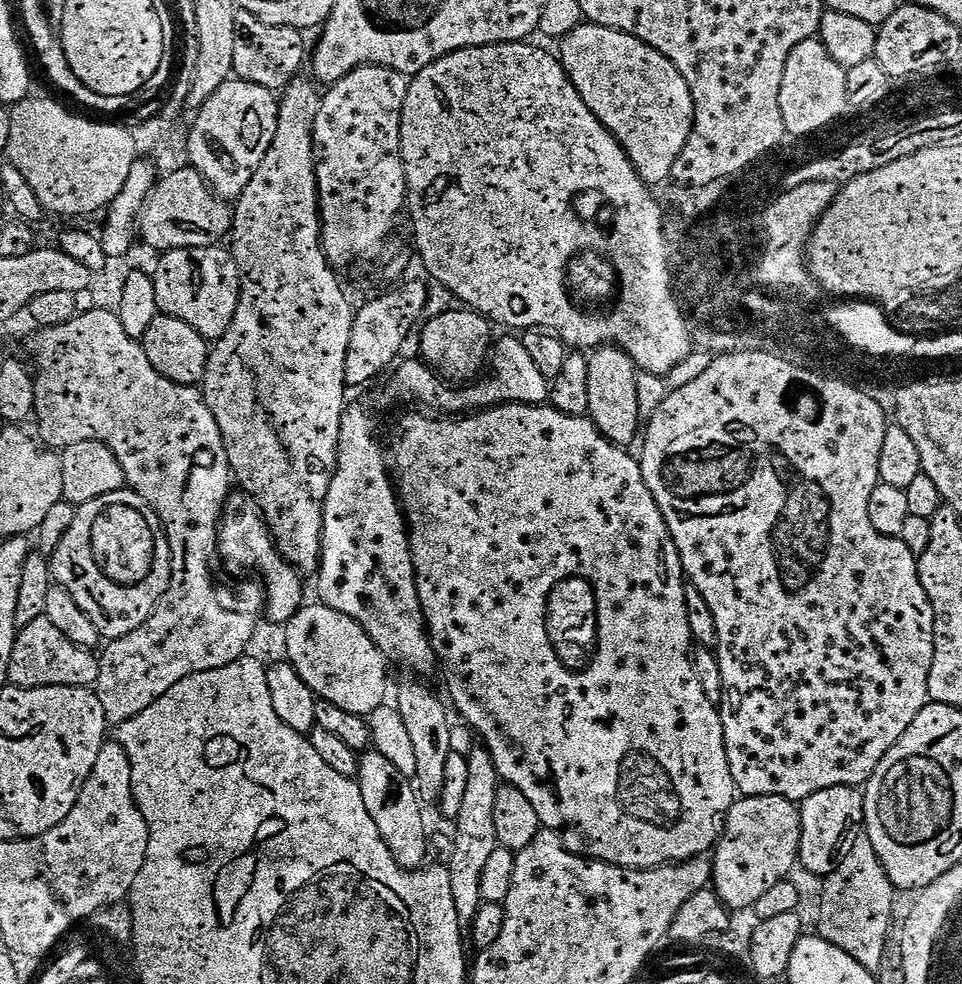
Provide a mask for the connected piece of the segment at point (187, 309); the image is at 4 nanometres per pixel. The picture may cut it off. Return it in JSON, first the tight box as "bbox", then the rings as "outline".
{"bbox":[152,246,242,342],"outline":[[[224,246],[173,248],[159,259],[152,281],[161,313],[185,320],[209,342],[220,340],[230,322],[234,322],[240,301],[242,268],[237,264],[235,255],[229,249],[227,252]]]}

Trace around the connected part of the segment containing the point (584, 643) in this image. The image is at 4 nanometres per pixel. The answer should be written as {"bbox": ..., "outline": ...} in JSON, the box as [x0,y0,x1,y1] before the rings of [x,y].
{"bbox":[547,577,599,672],"outline":[[[568,577],[563,582],[559,583],[558,586],[554,588],[551,592],[551,598],[548,600],[548,616],[547,616],[547,634],[551,640],[552,650],[558,654],[559,662],[563,665],[565,671],[570,672],[583,672],[587,669],[592,672],[592,663],[595,660],[596,653],[599,649],[599,617],[597,606],[599,605],[599,600],[596,594],[596,588],[593,586],[592,582],[586,580],[583,577]]]}

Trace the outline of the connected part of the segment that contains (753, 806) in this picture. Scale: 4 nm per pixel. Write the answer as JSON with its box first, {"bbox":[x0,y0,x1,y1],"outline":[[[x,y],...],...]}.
{"bbox":[712,796,800,914],"outline":[[[746,796],[737,799],[736,803],[733,804],[732,809],[727,814],[724,821],[724,830],[722,833],[722,839],[715,845],[714,848],[714,865],[712,867],[712,884],[714,885],[714,891],[720,900],[723,901],[729,910],[733,913],[739,914],[743,908],[748,908],[748,910],[755,909],[756,903],[762,898],[768,890],[777,886],[778,883],[787,881],[789,877],[792,876],[792,867],[795,869],[797,867],[800,858],[800,809],[795,803],[786,798],[778,798],[777,796]]]}

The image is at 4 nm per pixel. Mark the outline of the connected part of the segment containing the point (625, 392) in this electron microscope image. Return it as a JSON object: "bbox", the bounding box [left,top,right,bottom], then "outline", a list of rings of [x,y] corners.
{"bbox":[588,346,642,446],"outline":[[[620,346],[595,349],[588,356],[590,366],[590,410],[588,416],[608,440],[621,446],[632,446],[642,436],[641,398],[636,377],[636,361]]]}

